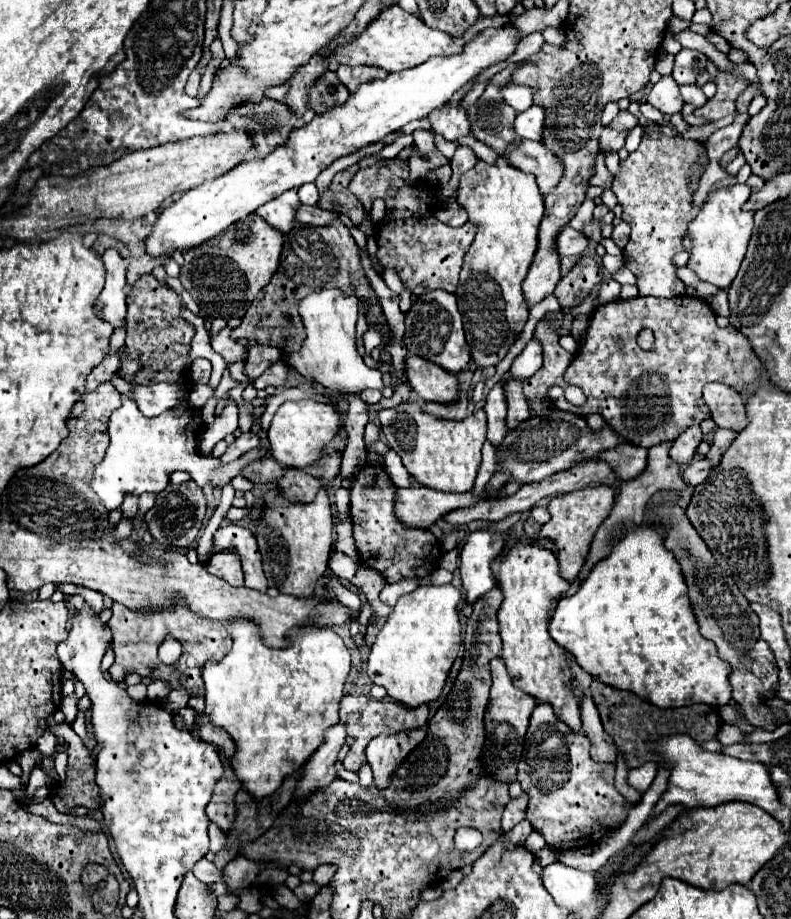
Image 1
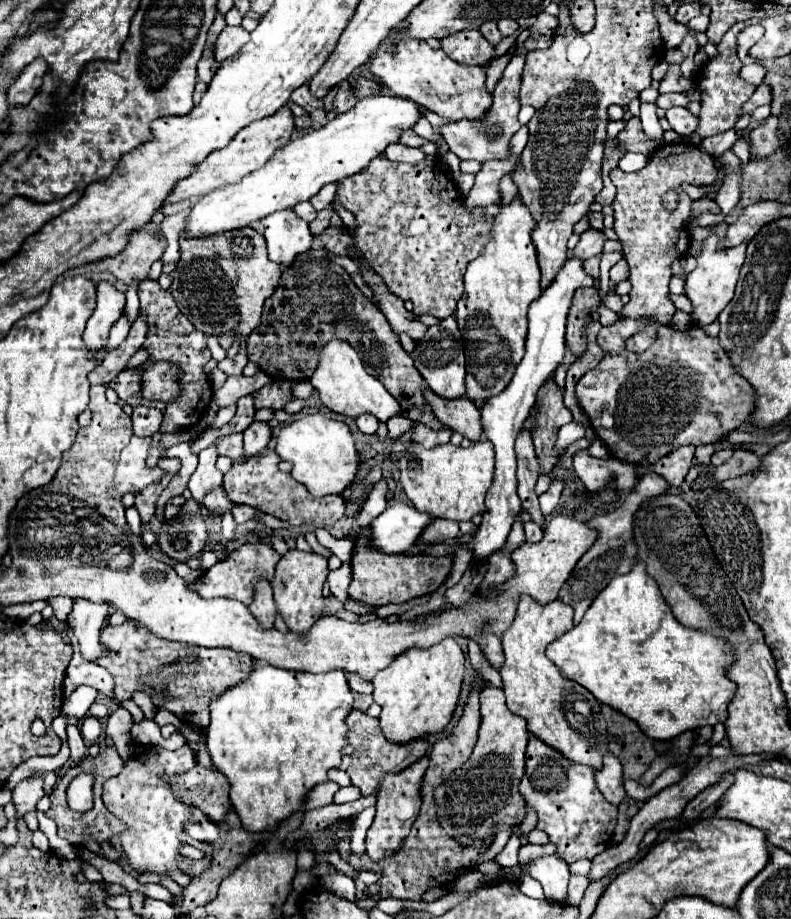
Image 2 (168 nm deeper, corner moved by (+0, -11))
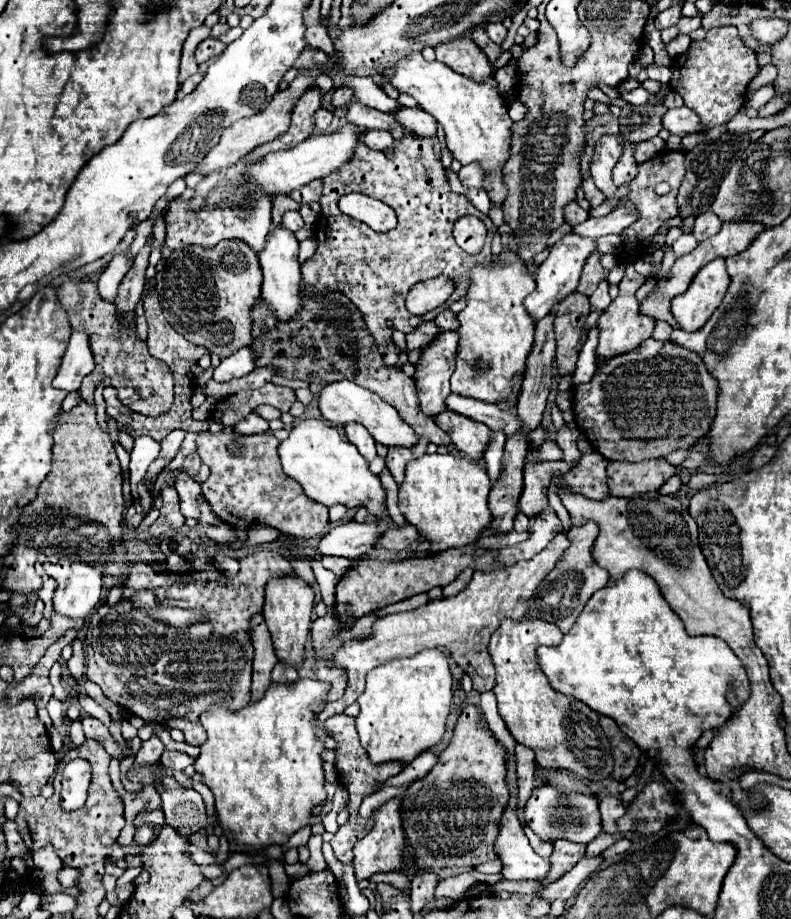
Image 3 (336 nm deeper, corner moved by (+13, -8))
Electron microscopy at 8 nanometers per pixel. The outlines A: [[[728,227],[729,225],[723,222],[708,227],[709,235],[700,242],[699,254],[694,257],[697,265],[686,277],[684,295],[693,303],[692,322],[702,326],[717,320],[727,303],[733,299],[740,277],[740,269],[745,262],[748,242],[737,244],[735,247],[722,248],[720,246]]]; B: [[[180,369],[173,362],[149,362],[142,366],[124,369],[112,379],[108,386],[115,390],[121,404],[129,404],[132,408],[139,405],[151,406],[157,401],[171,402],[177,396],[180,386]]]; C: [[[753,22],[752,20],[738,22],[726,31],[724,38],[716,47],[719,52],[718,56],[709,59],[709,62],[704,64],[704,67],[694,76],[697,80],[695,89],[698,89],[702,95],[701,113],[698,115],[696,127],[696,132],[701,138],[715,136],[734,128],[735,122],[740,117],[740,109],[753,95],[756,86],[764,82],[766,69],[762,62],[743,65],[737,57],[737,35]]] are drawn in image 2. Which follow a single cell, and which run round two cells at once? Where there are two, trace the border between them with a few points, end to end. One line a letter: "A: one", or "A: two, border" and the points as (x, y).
A: one
B: two, border (142, 366), (141, 393), (152, 403)
C: two, border (742, 64), (738, 74), (755, 86)

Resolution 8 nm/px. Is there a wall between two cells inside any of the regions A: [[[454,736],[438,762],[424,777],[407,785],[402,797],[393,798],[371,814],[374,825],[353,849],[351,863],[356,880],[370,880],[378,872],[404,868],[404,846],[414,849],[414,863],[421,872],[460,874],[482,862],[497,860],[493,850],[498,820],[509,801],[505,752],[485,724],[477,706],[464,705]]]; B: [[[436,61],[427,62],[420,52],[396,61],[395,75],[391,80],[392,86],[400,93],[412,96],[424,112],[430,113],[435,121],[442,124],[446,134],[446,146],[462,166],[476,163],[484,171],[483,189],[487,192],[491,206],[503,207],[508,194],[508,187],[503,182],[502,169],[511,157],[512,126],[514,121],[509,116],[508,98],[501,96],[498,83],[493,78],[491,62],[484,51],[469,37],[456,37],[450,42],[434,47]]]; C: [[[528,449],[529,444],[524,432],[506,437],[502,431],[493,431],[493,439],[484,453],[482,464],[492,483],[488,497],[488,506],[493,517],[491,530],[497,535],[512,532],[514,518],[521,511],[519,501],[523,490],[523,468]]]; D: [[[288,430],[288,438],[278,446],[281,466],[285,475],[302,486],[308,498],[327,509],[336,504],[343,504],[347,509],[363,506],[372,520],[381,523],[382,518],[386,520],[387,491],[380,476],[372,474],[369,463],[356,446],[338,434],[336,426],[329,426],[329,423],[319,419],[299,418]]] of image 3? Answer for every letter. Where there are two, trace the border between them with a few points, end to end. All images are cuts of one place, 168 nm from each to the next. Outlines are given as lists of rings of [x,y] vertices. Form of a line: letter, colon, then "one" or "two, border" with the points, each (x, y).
A: two, border (401, 797), (398, 813), (406, 845)
B: two, border (436, 61), (442, 62), (457, 73), (461, 73), (475, 81), (481, 82), (492, 77)
C: two, border (507, 437), (502, 450), (499, 474), (492, 483)
D: one

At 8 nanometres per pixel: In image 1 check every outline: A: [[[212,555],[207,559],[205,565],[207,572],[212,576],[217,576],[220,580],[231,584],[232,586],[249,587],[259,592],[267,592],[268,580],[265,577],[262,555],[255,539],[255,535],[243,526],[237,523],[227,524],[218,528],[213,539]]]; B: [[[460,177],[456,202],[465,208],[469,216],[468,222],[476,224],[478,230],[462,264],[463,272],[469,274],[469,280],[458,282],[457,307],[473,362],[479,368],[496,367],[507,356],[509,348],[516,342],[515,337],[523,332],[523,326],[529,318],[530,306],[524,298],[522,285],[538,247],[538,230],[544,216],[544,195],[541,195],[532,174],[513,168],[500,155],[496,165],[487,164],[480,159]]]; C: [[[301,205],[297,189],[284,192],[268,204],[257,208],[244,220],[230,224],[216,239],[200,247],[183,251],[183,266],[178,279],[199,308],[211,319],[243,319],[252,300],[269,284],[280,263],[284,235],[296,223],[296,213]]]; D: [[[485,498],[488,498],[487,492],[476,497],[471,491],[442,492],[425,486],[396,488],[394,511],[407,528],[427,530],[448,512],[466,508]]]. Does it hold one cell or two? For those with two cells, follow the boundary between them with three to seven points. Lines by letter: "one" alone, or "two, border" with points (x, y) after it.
A: two, border (212, 553), (232, 547), (240, 559), (244, 584)
B: one
C: two, border (256, 212), (271, 226), (284, 234)
D: one

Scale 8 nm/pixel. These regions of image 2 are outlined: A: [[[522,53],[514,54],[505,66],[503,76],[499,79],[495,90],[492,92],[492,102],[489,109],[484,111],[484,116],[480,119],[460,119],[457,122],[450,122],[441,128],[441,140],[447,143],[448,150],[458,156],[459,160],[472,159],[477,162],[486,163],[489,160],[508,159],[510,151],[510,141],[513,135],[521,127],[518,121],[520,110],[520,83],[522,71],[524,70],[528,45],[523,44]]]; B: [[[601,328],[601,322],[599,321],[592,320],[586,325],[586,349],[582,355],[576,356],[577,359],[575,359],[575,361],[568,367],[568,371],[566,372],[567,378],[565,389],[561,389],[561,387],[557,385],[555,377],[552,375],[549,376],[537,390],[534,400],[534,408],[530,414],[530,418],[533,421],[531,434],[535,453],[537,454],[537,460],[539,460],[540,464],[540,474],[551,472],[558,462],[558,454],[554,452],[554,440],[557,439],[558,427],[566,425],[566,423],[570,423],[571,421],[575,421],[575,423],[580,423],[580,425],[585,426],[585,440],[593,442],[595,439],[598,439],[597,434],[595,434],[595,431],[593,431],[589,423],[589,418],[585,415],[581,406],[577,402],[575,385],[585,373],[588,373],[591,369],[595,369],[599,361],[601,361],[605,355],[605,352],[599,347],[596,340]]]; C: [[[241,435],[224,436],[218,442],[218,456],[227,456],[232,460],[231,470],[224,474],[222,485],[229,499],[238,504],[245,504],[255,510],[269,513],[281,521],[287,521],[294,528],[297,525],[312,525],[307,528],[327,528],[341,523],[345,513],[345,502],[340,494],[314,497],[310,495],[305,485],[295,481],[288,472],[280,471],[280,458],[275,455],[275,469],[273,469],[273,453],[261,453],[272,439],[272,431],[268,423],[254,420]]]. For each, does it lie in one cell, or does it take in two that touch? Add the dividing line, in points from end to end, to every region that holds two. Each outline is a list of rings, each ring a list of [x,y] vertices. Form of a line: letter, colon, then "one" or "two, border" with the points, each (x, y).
A: one
B: two, border (565, 389), (563, 403), (570, 411), (573, 420)
C: two, border (244, 441), (242, 443), (242, 456), (244, 458), (260, 453)

